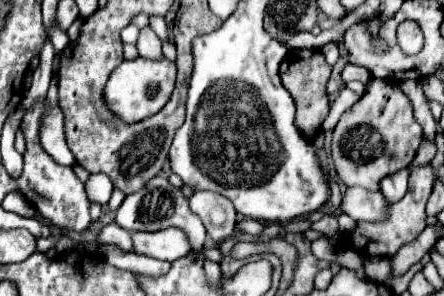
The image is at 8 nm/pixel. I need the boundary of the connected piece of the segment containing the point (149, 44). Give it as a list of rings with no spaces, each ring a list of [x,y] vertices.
[[[149,26],[139,32],[137,50],[145,58],[157,58],[157,56],[161,58],[163,56],[163,52],[161,52],[161,40],[159,40],[159,36]]]

